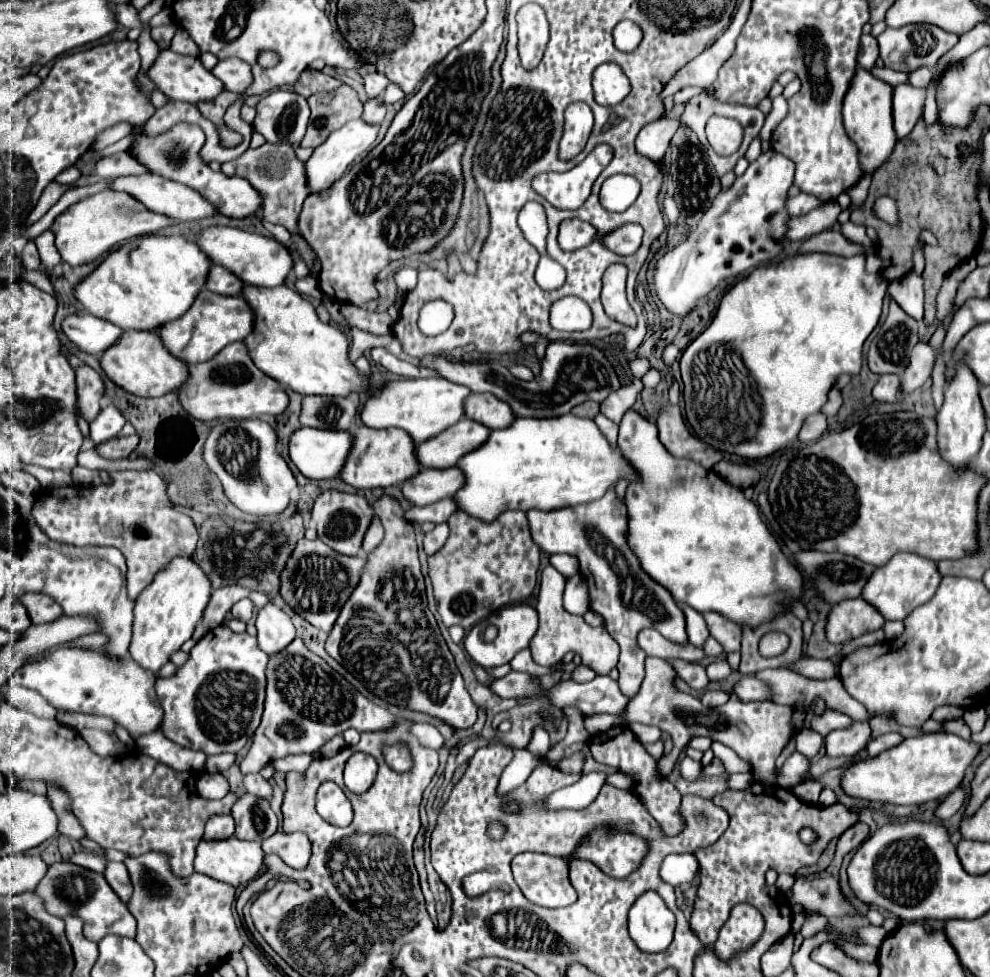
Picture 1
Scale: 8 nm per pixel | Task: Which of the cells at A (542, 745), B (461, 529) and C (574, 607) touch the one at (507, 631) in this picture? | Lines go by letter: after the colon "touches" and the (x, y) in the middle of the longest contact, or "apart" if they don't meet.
A: apart
B: touches (495, 610)
C: apart

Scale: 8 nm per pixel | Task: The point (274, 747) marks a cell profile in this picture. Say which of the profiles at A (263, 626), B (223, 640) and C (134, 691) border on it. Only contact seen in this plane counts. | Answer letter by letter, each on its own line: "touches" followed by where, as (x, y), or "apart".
A: touches (283, 649)
B: touches (263, 702)
C: apart

